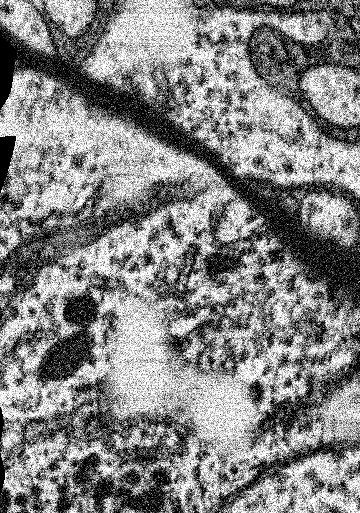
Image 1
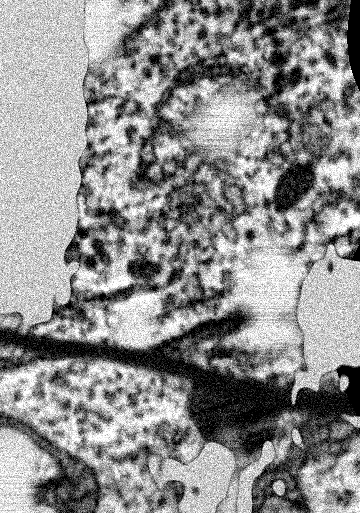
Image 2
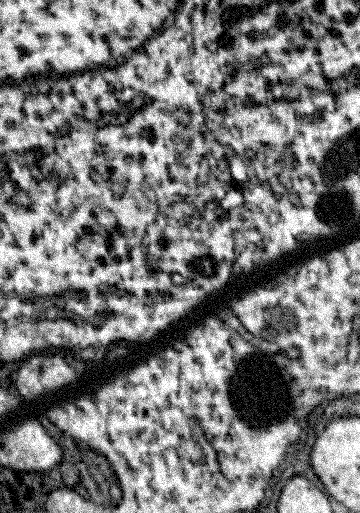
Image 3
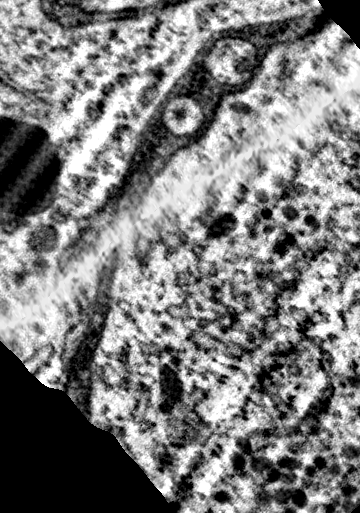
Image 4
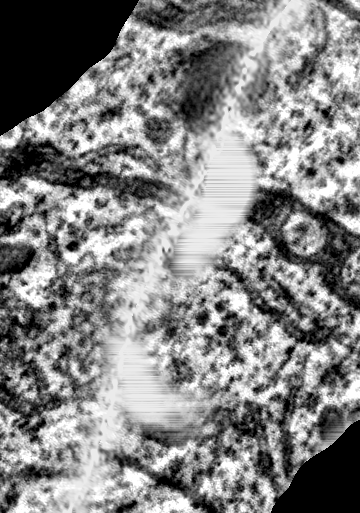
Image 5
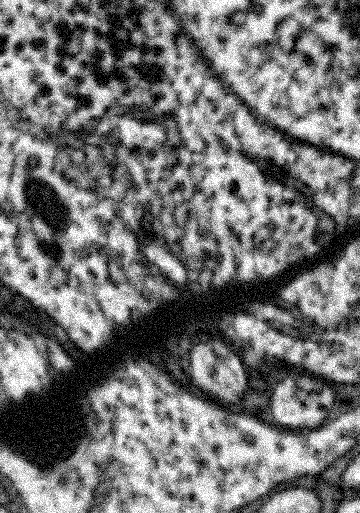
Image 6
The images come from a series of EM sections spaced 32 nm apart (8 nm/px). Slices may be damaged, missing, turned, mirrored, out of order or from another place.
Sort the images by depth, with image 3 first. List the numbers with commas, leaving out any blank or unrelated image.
3, 1, 6, 5, 2, 4

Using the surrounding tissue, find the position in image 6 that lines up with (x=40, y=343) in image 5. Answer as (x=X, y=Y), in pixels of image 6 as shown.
(x=134, y=174)

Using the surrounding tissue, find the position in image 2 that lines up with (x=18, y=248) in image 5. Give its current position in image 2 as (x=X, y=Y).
(x=291, y=203)

